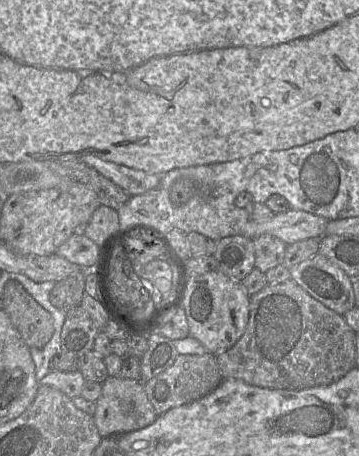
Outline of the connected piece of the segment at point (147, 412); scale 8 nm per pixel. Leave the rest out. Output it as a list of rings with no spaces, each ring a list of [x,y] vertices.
[[[114,376],[102,383],[100,397],[96,400],[96,410],[93,415],[98,433],[102,438],[118,436],[131,431],[145,428],[158,417],[150,403],[141,380],[133,380]]]

